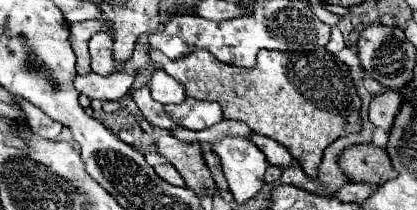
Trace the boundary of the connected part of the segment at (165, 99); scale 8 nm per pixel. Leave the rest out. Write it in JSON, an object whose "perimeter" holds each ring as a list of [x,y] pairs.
{"perimeter":[[[155,70],[151,78],[151,96],[161,104],[179,104],[185,98],[183,86],[165,70]]]}

